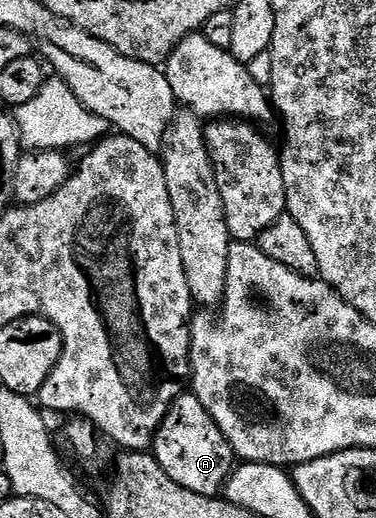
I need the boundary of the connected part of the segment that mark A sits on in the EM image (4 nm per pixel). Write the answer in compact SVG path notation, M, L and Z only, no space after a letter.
M184 391L171 404L170 411L165 415L159 429L153 434L153 455L157 459L157 463L161 463L165 475L169 475L169 479L173 479L173 483L181 483L181 487L185 487L185 491L197 491L197 495L206 497L220 496L224 492L227 480L231 478L231 474L237 468L237 458L233 447L225 439L225 435L221 435L221 429L217 427L217 423L213 423L209 411L205 411L205 407L201 407L201 399L197 399L194 392L191 391Z

